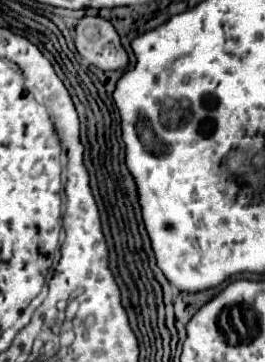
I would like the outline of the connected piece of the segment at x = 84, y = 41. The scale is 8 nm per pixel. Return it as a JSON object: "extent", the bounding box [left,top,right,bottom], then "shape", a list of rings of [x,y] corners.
{"extent":[75,17,129,71],"shape":[[[83,17],[77,21],[75,47],[91,65],[103,71],[117,71],[129,65],[115,27],[103,17]]]}

